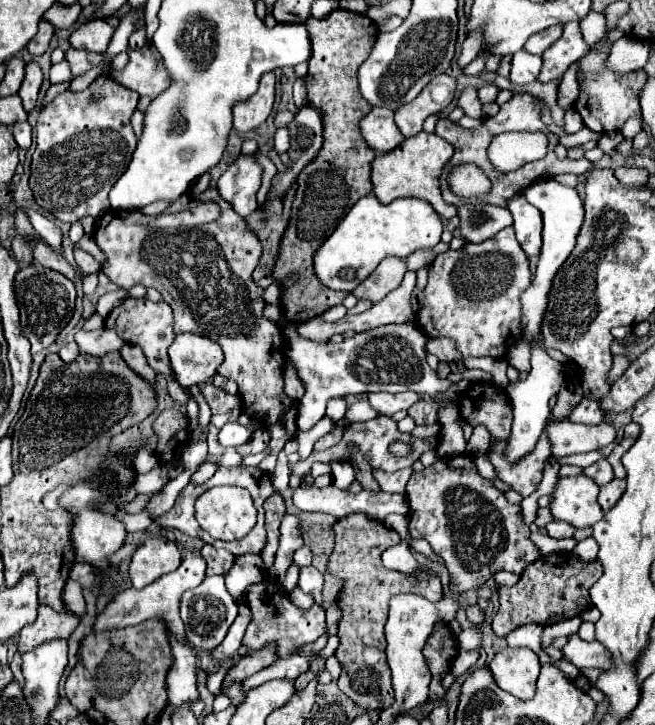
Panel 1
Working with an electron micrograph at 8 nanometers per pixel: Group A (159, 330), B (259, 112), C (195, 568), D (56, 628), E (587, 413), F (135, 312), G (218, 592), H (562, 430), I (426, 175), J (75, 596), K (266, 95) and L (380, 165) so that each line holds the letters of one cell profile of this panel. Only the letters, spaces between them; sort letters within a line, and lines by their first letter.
A F
B K
C
D
E
G
H
I L
J

